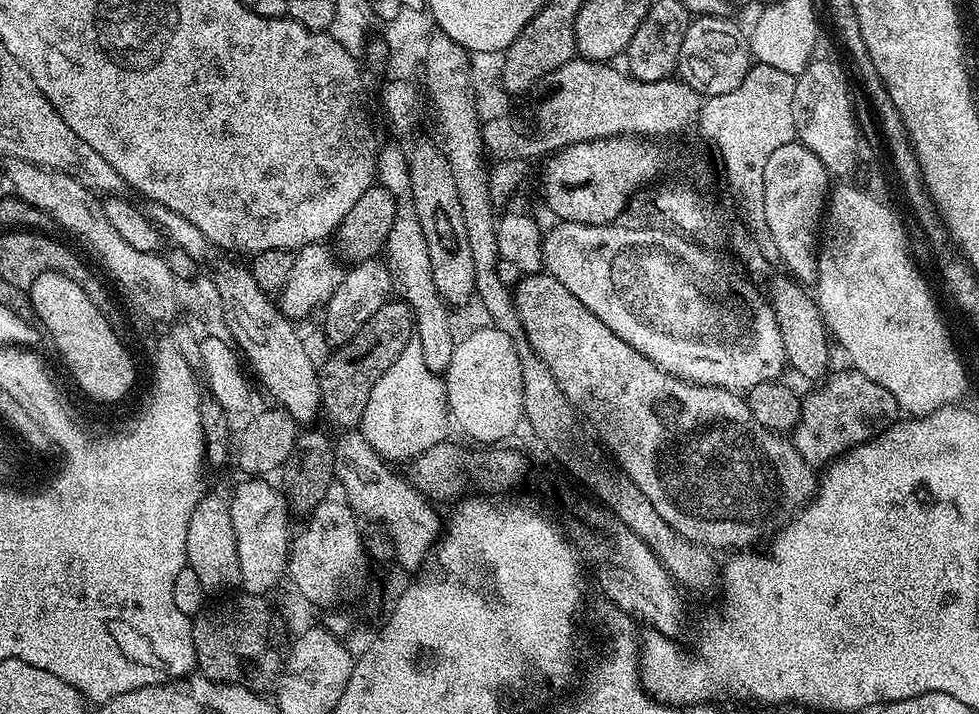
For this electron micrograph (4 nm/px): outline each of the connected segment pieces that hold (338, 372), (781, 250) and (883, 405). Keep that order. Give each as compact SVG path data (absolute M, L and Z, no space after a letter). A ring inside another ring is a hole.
M399 298L389 299L388 303L382 305L378 310L378 314L374 314L374 318L370 318L370 322L366 322L366 326L362 326L362 330L358 330L358 334L354 334L354 338L339 345L327 356L323 364L319 365L320 407L323 415L325 417L328 415L329 422L337 424L337 429L352 430L359 425L366 402L370 398L370 390L374 390L378 378L382 378L382 374L386 374L386 370L390 370L390 366L398 358L398 354L402 354L402 350L413 339L412 327L414 327L414 321L411 308Z
M797 140L777 148L764 167L764 207L768 230L783 267L806 288L815 287L817 282L817 230L826 210L830 190L828 181L830 175L818 156Z
M855 370L833 371L812 393L800 402L800 417L790 433L792 444L814 470L827 469L850 449L873 440L879 432L896 423L900 407L890 390L882 390L878 382L870 382L866 374Z

